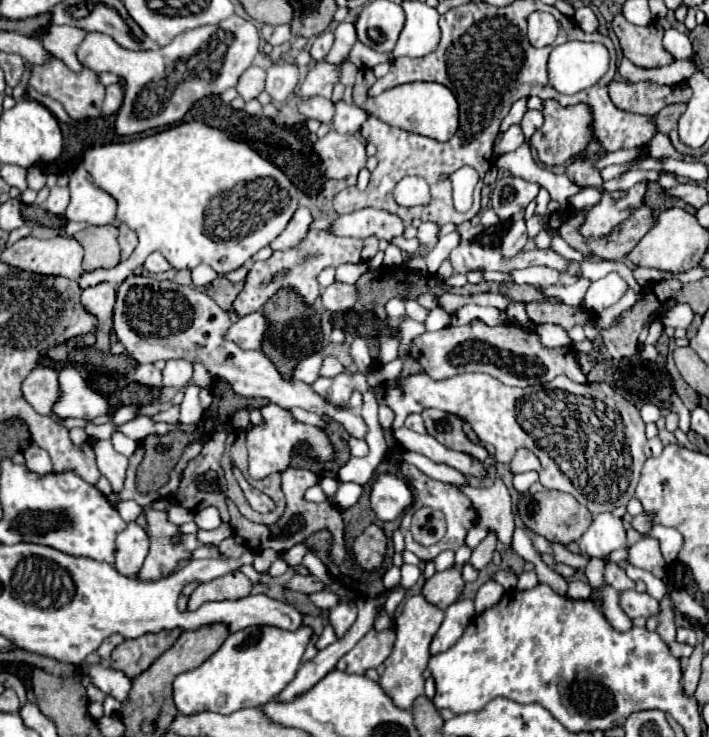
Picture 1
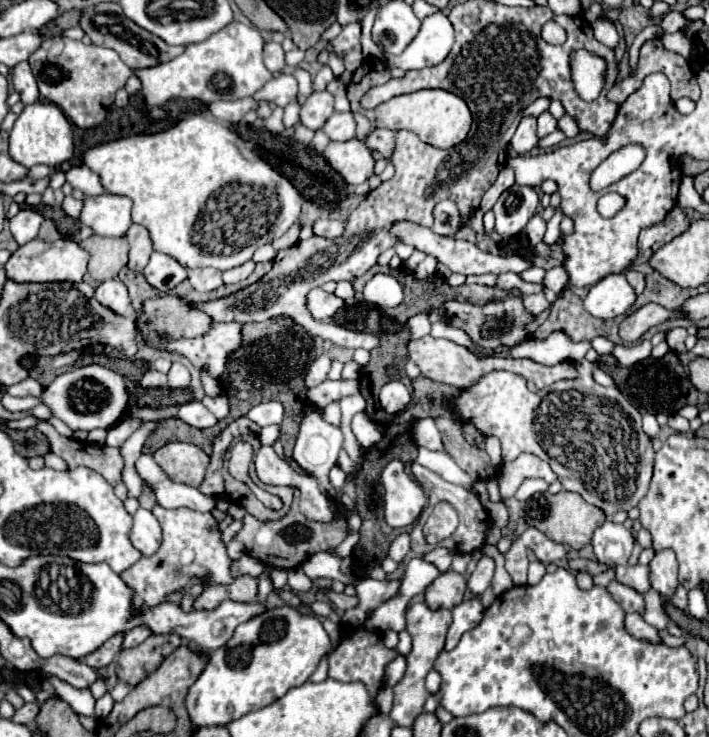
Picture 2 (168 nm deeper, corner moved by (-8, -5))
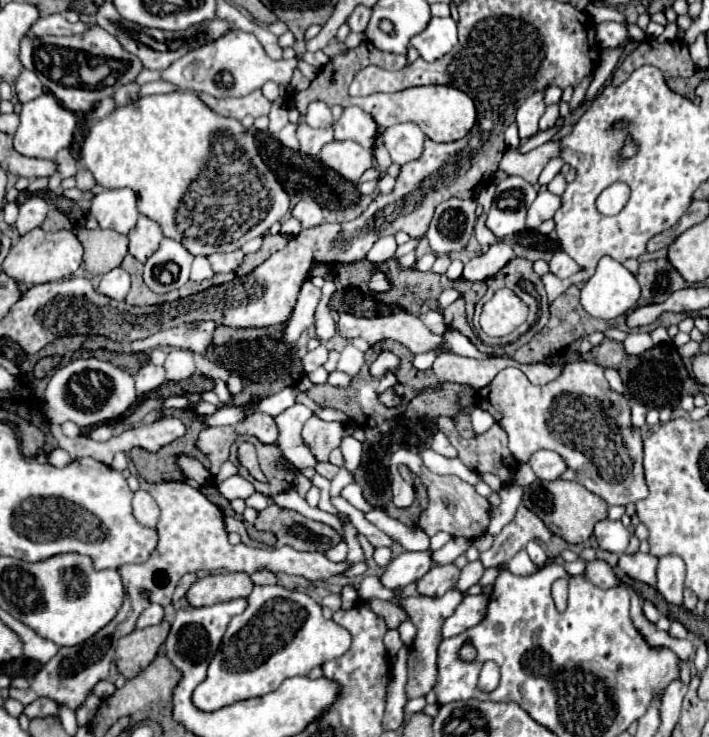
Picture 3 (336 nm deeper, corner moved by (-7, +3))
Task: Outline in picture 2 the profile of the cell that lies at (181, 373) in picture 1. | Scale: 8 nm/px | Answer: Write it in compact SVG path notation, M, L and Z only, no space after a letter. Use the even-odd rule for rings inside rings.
M174 362L168 372L168 386L170 388L188 388L190 386L190 372L182 362Z

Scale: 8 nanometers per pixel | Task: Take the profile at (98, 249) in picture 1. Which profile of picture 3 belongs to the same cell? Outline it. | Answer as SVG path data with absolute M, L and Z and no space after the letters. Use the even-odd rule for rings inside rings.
M77 228L77 238L85 248L85 270L89 274L105 274L117 266L121 266L127 256L127 236L113 230L87 230Z

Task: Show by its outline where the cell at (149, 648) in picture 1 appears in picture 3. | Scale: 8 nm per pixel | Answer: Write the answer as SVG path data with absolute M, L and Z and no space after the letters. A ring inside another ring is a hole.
M161 622L157 626L133 630L131 634L123 636L117 642L117 658L115 658L119 672L125 678L133 678L141 670L145 670L157 656L159 648L165 644L169 628L171 628L169 622Z

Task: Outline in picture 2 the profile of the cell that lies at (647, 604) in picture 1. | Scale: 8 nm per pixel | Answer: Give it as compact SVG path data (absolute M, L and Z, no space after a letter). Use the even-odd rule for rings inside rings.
M612 580L606 590L612 594L612 598L624 608L624 612L638 612L642 614L644 612L644 598L642 594L638 594L634 588L626 586L626 584L620 584L618 580Z

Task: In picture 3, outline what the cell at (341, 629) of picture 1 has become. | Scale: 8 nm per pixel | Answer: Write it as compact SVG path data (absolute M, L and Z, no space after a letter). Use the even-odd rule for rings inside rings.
M403 552L401 556L389 562L379 580L385 588L391 590L405 588L425 576L431 570L431 564L431 552Z

